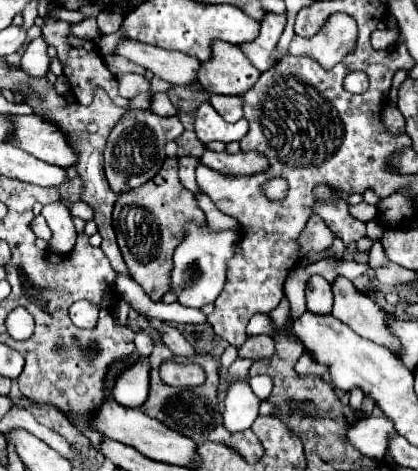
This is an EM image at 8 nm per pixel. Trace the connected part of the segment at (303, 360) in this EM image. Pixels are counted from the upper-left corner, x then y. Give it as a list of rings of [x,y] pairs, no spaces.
[[[305,353],[305,355],[299,357],[299,361],[297,361],[297,365],[295,365],[295,371],[297,371],[299,375],[319,375],[319,377],[323,377],[327,369],[325,369],[323,365],[317,365],[317,363]]]

